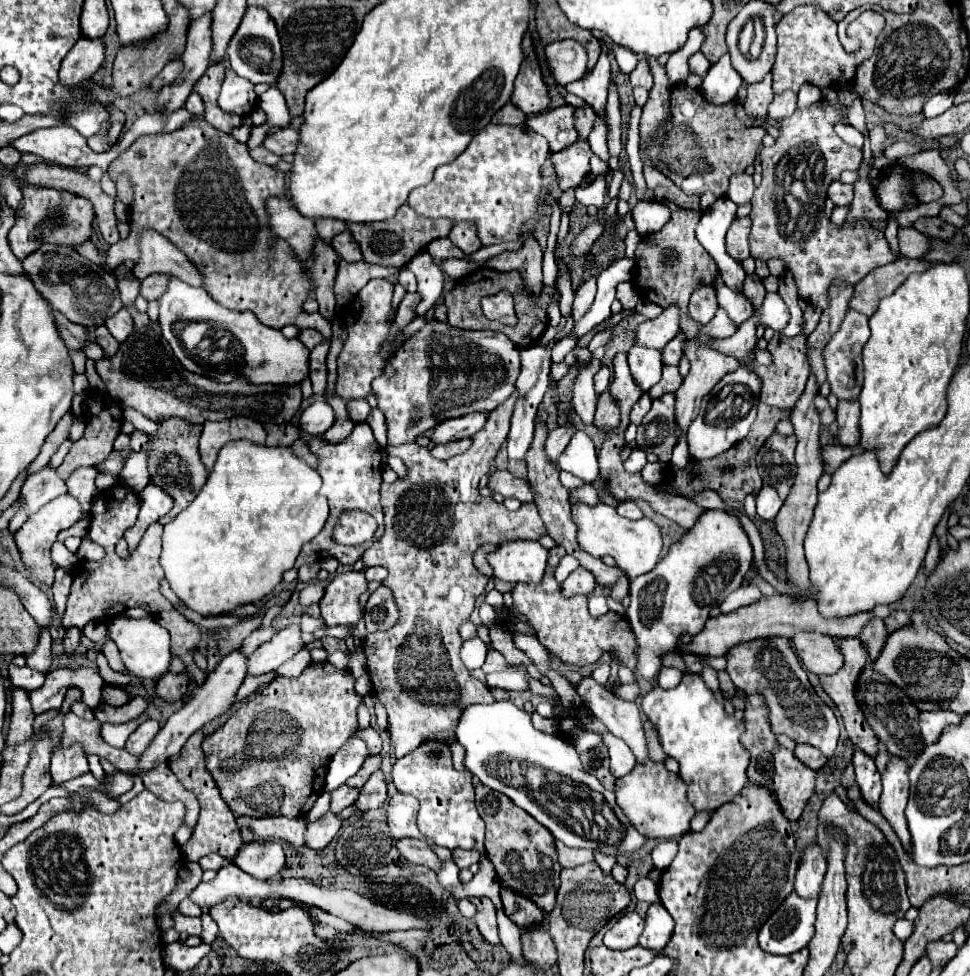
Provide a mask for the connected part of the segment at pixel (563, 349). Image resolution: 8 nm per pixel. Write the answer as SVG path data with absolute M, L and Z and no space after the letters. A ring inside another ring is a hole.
M569 334L569 336L565 336L563 340L559 340L559 342L553 346L553 350L551 350L553 362L563 362L563 358L575 348L575 344L577 344L577 336L575 336L575 334Z

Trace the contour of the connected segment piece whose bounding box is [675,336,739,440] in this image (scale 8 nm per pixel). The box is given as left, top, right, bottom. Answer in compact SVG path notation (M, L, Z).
M697 336L693 338L693 342L685 348L685 356L689 358L691 362L691 370L689 374L685 376L681 388L677 390L675 394L675 420L677 420L677 440L683 440L687 436L687 428L691 426L691 422L697 418L697 412L699 412L699 404L703 400L703 396L707 396L713 386L729 372L735 372L739 368L739 362L733 360L731 356L723 356L719 354L717 350L711 350L707 346L701 346L709 340L709 336Z

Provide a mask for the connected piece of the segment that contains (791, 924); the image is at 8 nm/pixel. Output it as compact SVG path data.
M795 890L759 930L759 944L769 954L793 954L813 938L817 900L801 898Z

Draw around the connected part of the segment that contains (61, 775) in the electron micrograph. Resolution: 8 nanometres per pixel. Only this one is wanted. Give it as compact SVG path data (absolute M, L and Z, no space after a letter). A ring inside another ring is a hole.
M71 744L67 748L59 748L53 752L51 780L55 784L67 782L85 772L89 772L89 764L87 764L87 756L79 744Z

